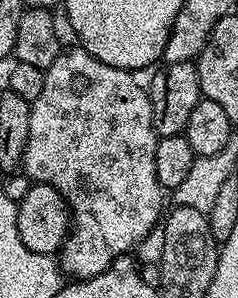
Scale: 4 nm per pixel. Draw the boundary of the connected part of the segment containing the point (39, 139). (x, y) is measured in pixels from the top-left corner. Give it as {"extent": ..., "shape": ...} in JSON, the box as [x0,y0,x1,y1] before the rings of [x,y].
{"extent":[21,45,163,280],"shape":[[[73,45],[73,48],[62,50],[53,64],[44,70],[45,80],[43,81],[43,93],[39,93],[39,97],[29,108],[31,113],[31,129],[27,137],[27,145],[25,151],[21,155],[21,167],[30,175],[33,183],[46,183],[51,185],[62,197],[69,207],[71,216],[71,226],[69,235],[65,239],[65,244],[59,252],[59,266],[66,276],[72,277],[74,280],[90,279],[99,273],[103,273],[109,267],[113,266],[116,259],[128,256],[130,252],[136,248],[137,244],[149,236],[149,232],[158,226],[159,220],[162,218],[161,211],[161,195],[163,189],[159,185],[159,177],[155,177],[155,149],[157,148],[158,134],[153,124],[153,110],[151,109],[151,101],[146,84],[140,83],[134,72],[125,71],[121,67],[115,65],[107,65],[103,61],[99,61],[95,57],[91,57],[91,53],[87,53],[84,47]]]}

